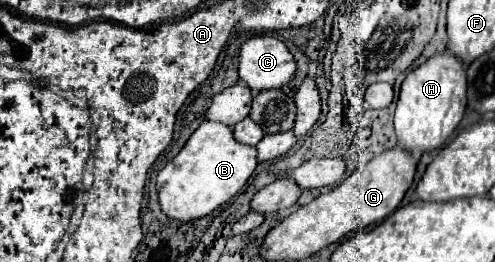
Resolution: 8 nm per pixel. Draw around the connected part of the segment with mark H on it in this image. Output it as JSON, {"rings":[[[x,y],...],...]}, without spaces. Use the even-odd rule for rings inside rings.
{"rings":[[[448,49],[436,53],[422,65],[414,67],[400,89],[394,113],[394,127],[398,145],[408,151],[426,153],[440,147],[458,127],[466,109],[466,67]]]}

